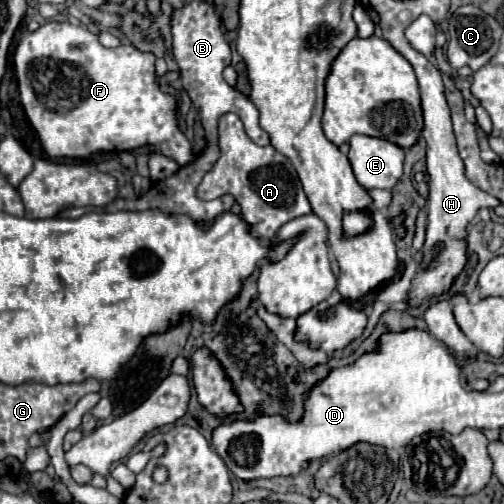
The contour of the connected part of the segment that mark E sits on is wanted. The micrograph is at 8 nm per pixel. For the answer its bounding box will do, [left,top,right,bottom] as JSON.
[348,136,404,190]

